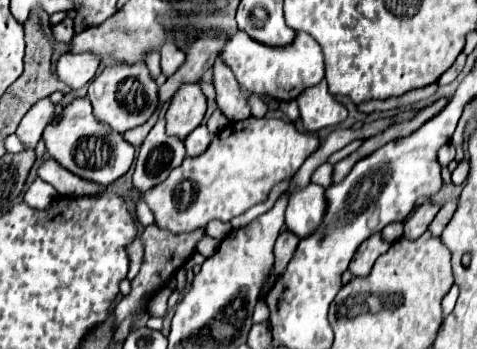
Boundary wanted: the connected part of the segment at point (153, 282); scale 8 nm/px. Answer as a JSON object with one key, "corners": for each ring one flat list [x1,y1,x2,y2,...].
{"corners":[[146,226,146,230,142,232,142,242,144,242,144,262,140,266,138,276,132,280,132,292,128,296,124,296,120,302,116,302,114,314,116,314,116,322,122,322,126,316,134,314,142,302,142,296,154,290,160,290,166,286,166,282,172,278,172,274,186,264,186,260,192,256,198,240,204,236,204,230,194,230,188,234,170,234,168,230,160,230,158,226]]}

